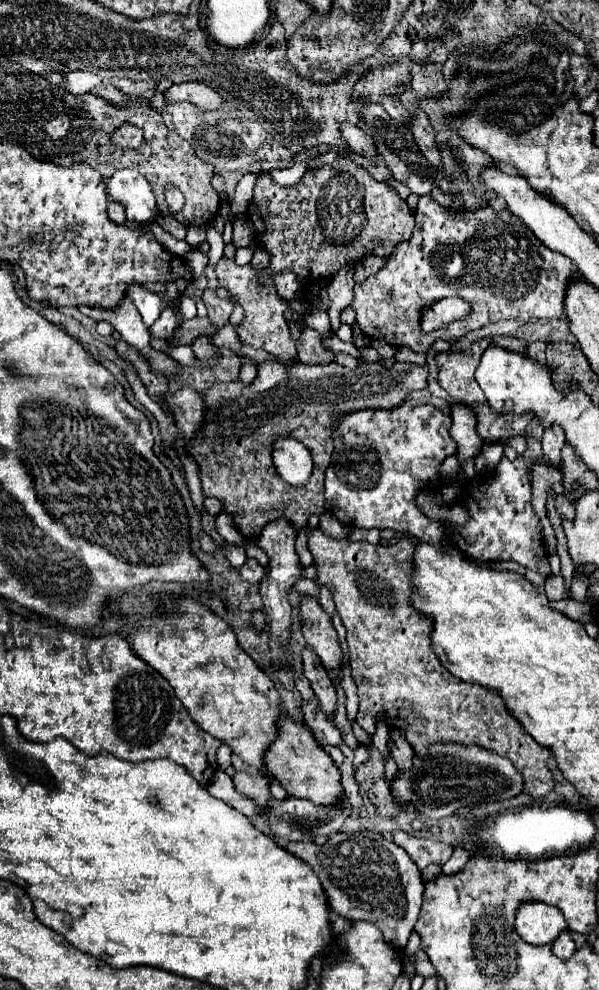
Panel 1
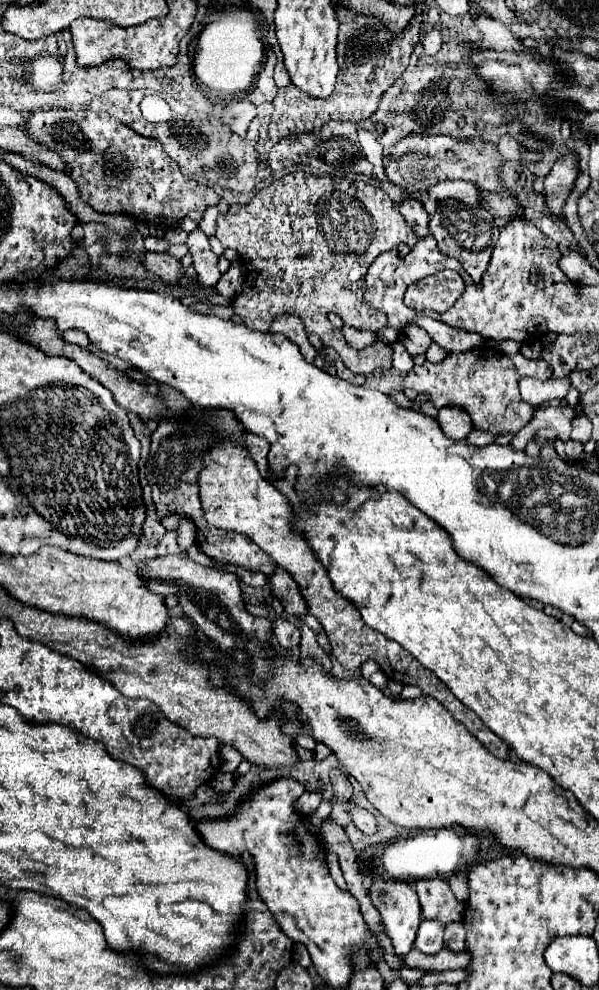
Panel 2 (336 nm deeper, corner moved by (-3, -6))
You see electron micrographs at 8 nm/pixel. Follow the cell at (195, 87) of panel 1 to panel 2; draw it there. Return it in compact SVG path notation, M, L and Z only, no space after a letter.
M235 101L223 108L223 122L231 126L232 131L244 138L251 121L256 116L256 107L248 101Z

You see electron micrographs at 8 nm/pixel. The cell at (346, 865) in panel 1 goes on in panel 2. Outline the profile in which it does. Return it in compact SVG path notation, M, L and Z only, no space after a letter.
M371 876L373 878L373 884L371 884L371 890L369 890L369 896L371 896L371 902L373 906L379 910L381 914L381 924L385 928L385 936L391 940L393 944L393 950L395 950L395 956L403 958L411 948L413 948L413 942L415 942L415 934L417 934L417 928L419 928L419 918L421 918L421 910L419 910L419 900L417 900L417 894L413 892L413 888L407 884L407 882L395 882L395 880L383 880L379 876Z

